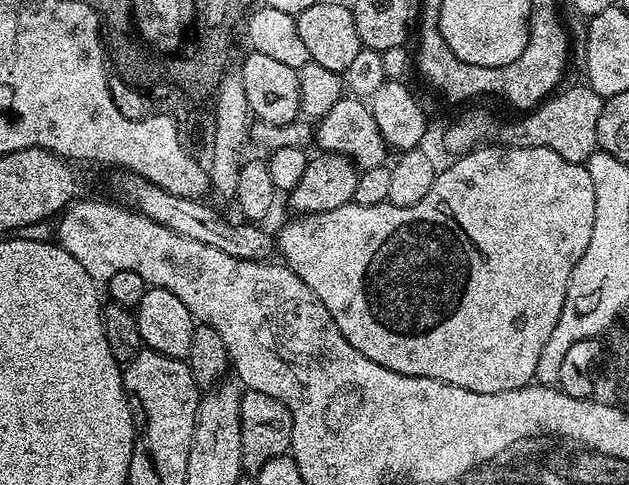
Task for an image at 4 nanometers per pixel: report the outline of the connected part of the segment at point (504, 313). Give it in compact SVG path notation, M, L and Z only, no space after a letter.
M485 145L451 161L453 163L445 171L444 168L437 170L430 193L426 193L418 205L399 207L390 202L378 205L351 202L326 213L292 217L281 229L280 235L278 231L278 251L284 254L282 259L287 267L303 283L310 285L322 305L326 305L330 317L334 317L334 325L342 329L342 337L346 337L346 341L350 341L362 357L370 357L370 361L386 369L394 369L394 373L430 377L474 393L506 393L510 389L529 386L535 380L538 357L550 333L554 333L558 317L562 317L570 273L574 273L574 265L578 265L582 253L586 253L586 245L590 245L594 230L594 181L590 181L585 164L566 161L566 157L558 157L558 153L545 147Z

